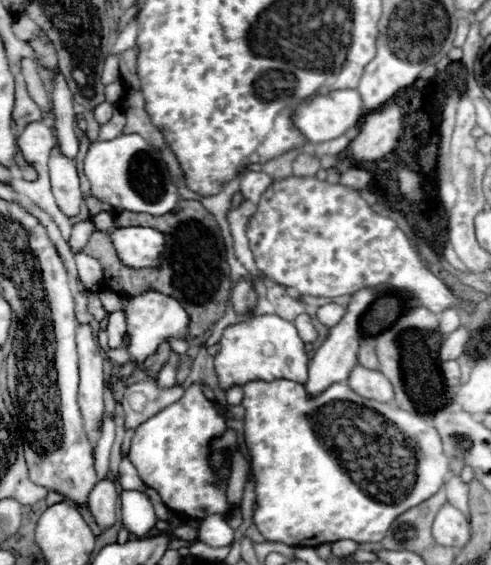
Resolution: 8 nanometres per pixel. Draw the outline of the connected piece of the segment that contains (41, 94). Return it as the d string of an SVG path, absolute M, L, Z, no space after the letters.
M22 60L22 72L24 72L24 78L26 78L26 84L28 84L28 92L32 96L32 100L42 108L44 116L48 120L52 120L52 104L50 104L50 98L46 94L46 88L42 84L42 80L38 78L38 72L34 68L34 62L30 60Z

